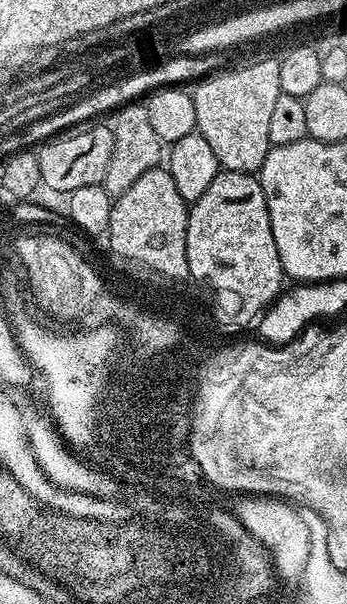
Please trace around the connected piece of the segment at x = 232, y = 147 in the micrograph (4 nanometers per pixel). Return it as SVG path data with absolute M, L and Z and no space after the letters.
M277 58L262 59L240 69L216 75L201 80L195 86L197 88L192 91L197 132L201 133L204 139L208 139L208 147L212 147L219 166L223 170L231 169L237 173L257 174L262 168L266 152L272 147L268 139L268 118L270 118L273 104L281 93L279 60Z

